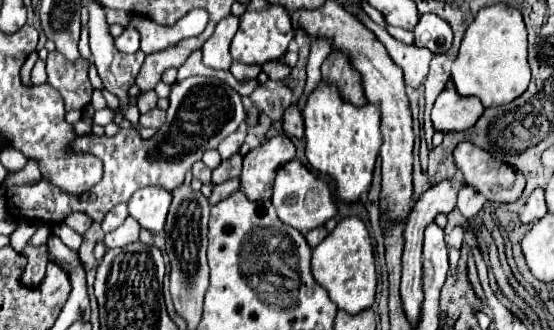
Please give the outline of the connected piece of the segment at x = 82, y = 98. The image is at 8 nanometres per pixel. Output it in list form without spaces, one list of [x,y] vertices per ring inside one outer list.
[[[50,52],[46,58],[48,84],[56,88],[66,104],[66,110],[82,110],[90,104],[92,84],[88,80],[86,60],[68,62],[60,52]]]

